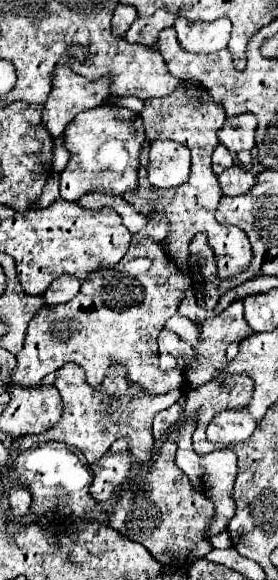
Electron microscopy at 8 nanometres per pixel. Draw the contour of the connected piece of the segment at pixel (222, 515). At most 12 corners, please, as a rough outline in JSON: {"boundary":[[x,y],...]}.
{"boundary":[[195,423],[177,439],[177,467],[215,503],[209,535],[235,513],[231,499],[237,457],[231,449],[199,457]]}

